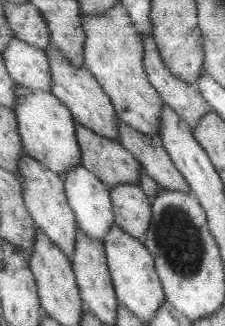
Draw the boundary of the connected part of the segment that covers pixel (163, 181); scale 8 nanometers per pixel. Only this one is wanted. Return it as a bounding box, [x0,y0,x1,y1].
[118,120,191,193]

